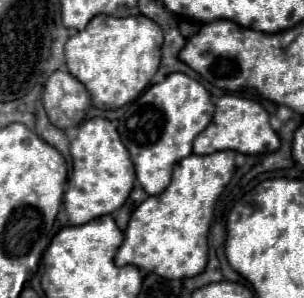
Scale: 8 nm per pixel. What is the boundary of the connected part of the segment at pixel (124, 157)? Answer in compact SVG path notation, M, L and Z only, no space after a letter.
M88 119L84 121L70 145L73 169L68 179L68 188L64 193L64 209L68 213L70 225L82 225L96 217L110 215L120 209L132 187L134 187L134 165L130 153L120 141L118 131L108 119Z

